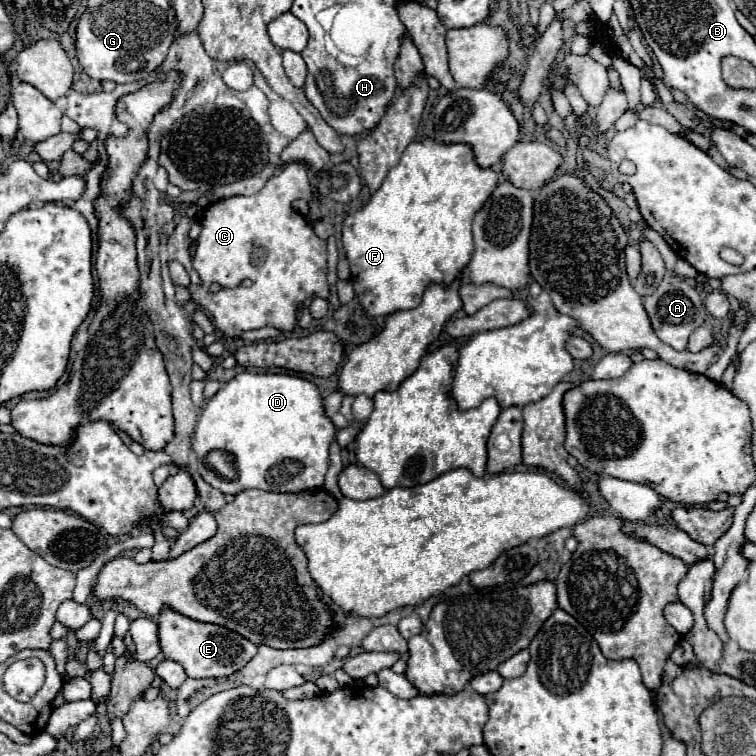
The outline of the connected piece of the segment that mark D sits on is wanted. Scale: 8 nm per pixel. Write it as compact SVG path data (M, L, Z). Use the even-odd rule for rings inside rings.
M242 372L226 382L204 406L194 432L194 450L198 454L198 472L202 478L224 494L238 494L246 488L270 492L304 492L322 488L330 464L328 448L334 436L336 426L324 412L322 396L316 384L294 374Z

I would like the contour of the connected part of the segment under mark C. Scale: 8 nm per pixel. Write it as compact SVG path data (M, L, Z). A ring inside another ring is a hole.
M284 166L280 168L266 184L262 190L258 190L256 194L252 196L230 196L230 198L222 198L214 204L210 204L206 210L204 210L204 216L202 216L202 232L196 240L196 248L192 252L192 268L200 274L200 284L198 286L192 286L188 288L190 290L190 296L192 296L192 302L196 302L200 306L200 310L208 312L216 324L216 328L222 330L222 334L226 338L238 338L242 332L248 332L248 330L258 330L258 328L264 328L264 326L274 326L274 328L280 328L284 332L290 332L294 326L296 326L296 308L298 304L302 304L306 298L328 298L330 296L330 286L328 286L328 252L326 252L326 240L320 240L312 226L306 222L306 218L302 214L298 214L296 210L292 210L292 202L298 200L298 198L304 198L304 200L310 200L312 198L312 188L310 188L310 182L308 182L308 174L306 174L306 168L304 166ZM212 284L218 284L218 292L210 292L210 286Z

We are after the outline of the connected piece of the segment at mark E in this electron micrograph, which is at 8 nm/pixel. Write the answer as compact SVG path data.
M162 612L158 616L158 636L162 644L162 652L168 660L176 660L186 668L186 674L190 678L222 678L232 676L240 668L244 668L258 652L258 646L246 640L244 636L238 636L236 632L230 632L228 628L216 626L216 624L198 624L196 620L186 620L186 616L178 616L178 612Z

